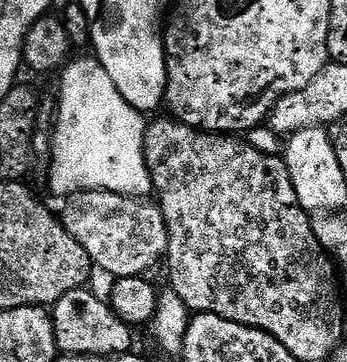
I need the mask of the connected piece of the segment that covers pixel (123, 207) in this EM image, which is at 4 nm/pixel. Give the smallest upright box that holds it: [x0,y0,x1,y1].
[63,191,169,279]

